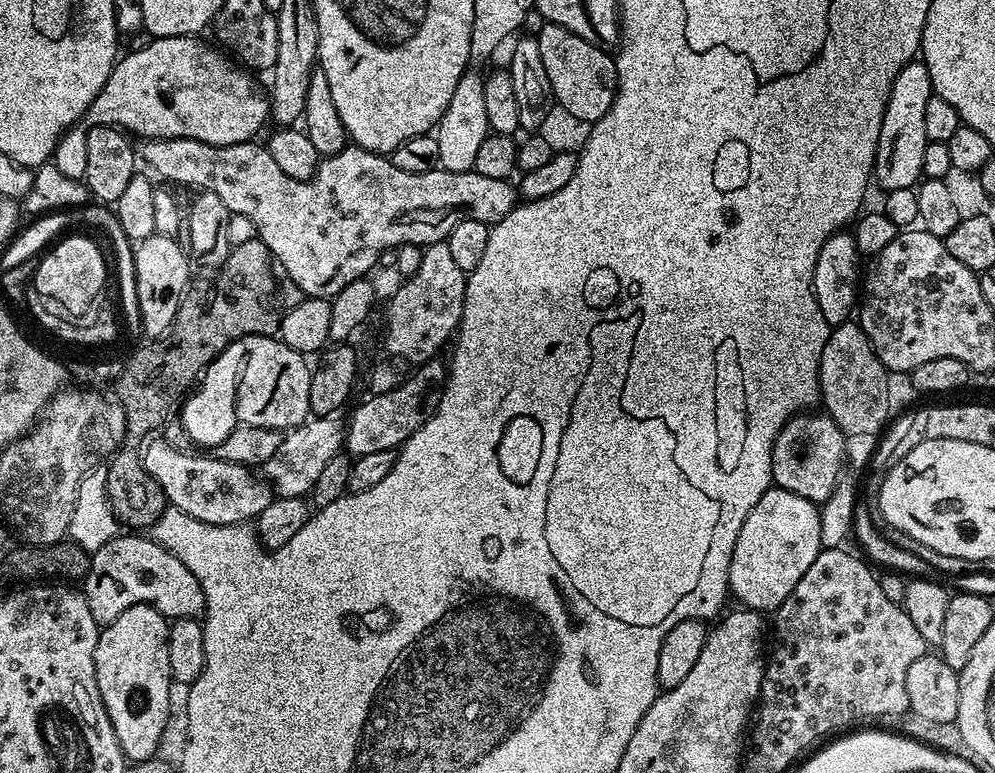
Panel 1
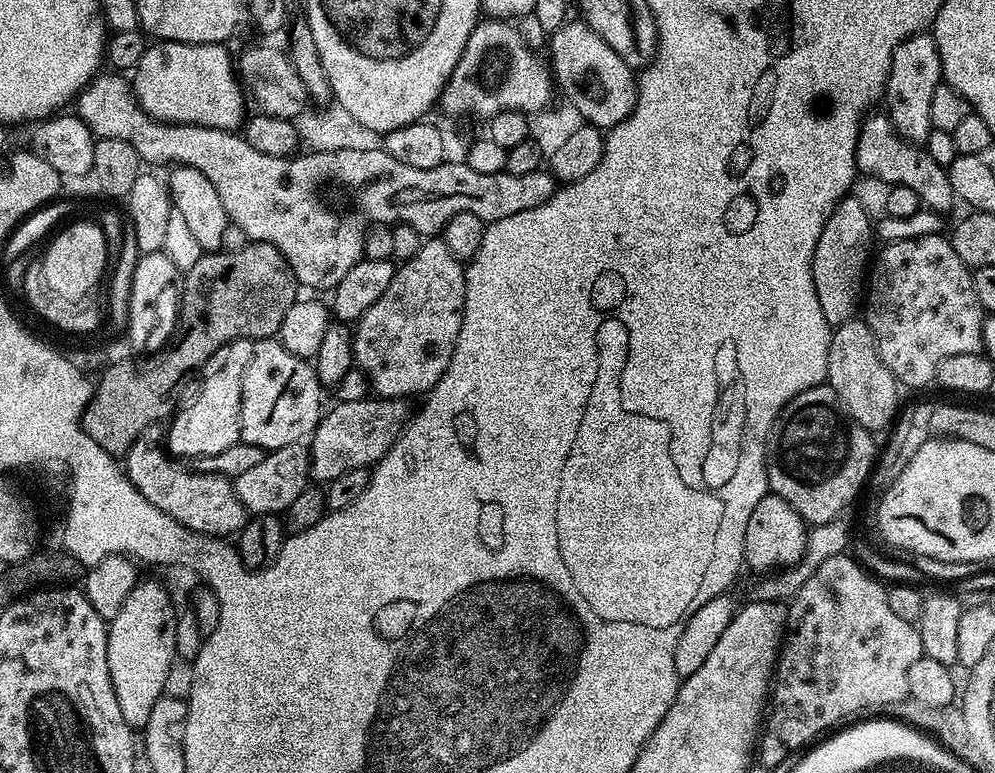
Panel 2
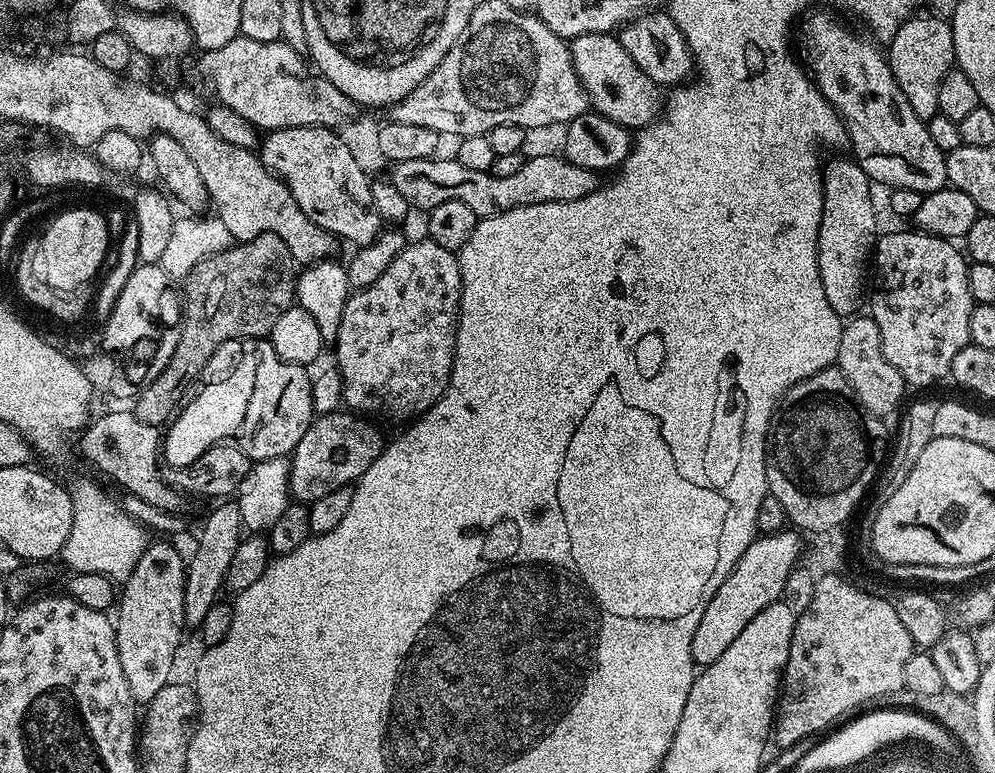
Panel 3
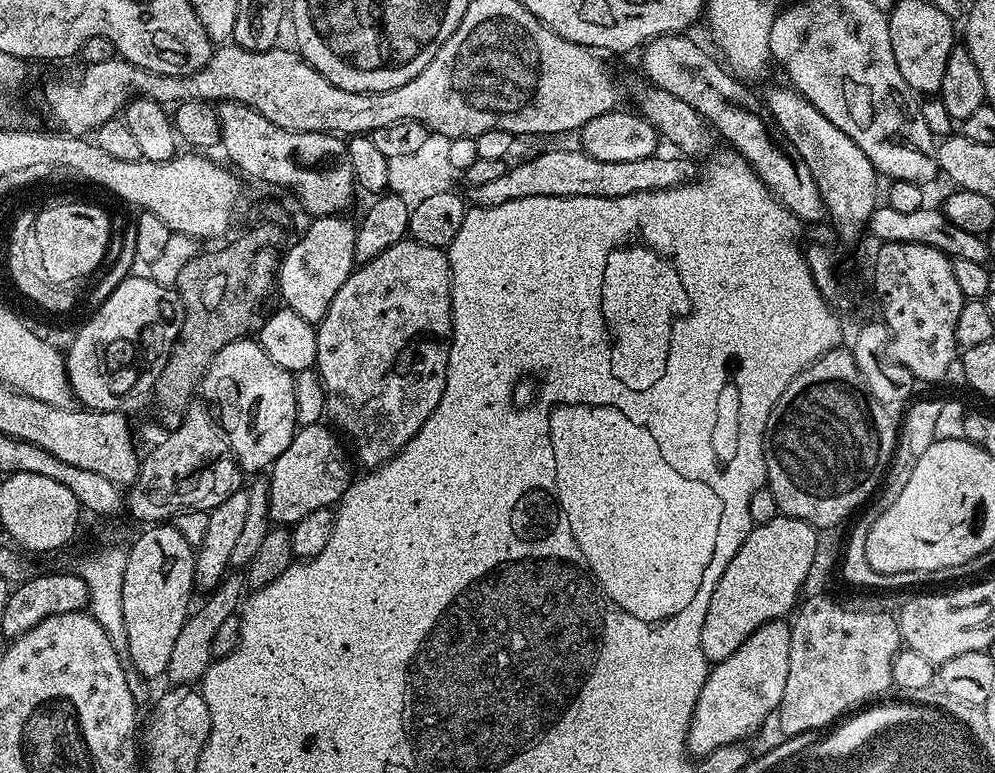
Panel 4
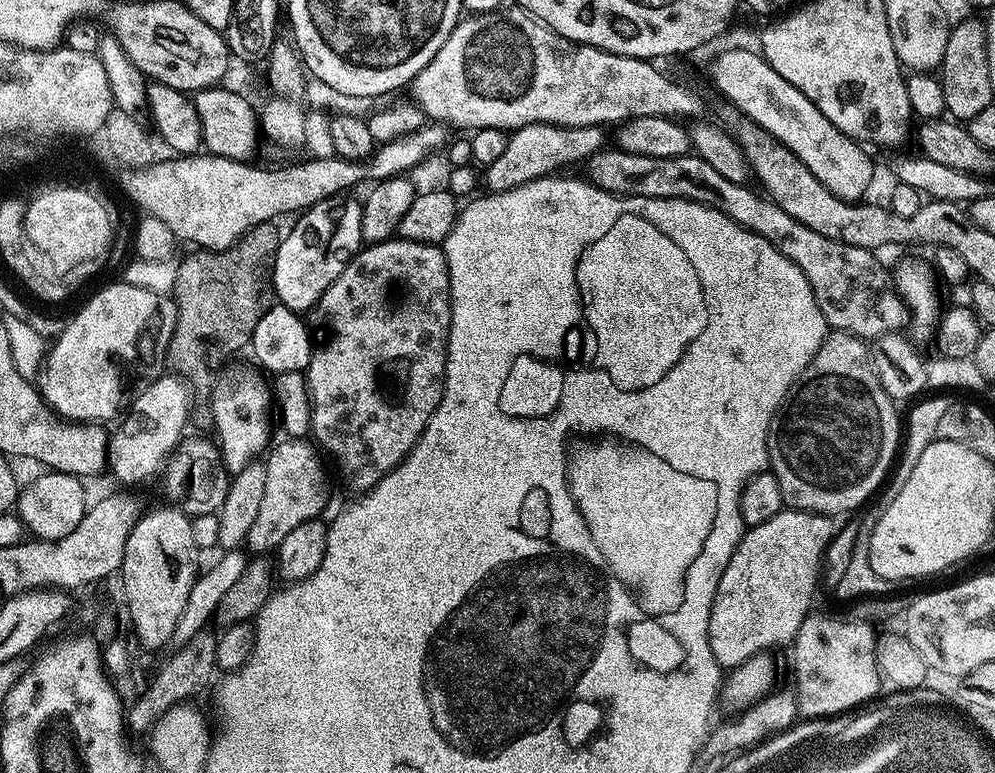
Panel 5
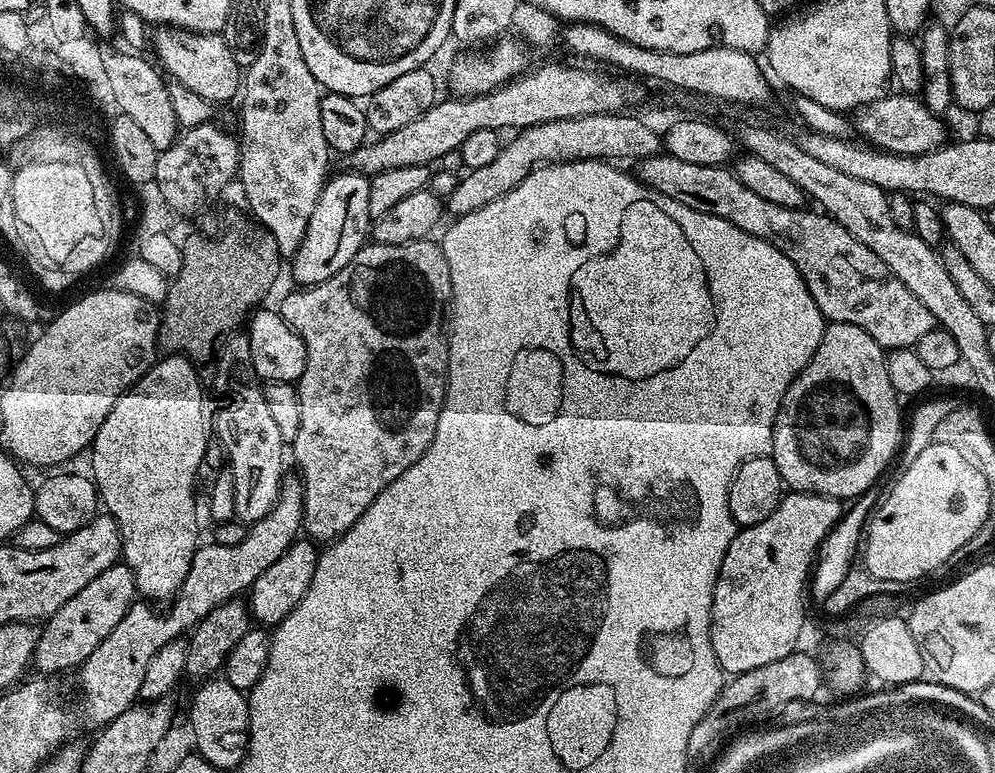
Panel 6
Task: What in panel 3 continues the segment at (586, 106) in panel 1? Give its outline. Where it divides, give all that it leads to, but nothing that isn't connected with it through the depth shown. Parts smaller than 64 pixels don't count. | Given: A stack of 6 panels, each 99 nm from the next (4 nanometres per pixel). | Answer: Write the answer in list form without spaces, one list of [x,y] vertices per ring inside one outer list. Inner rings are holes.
[[[595,32],[576,36],[568,44],[572,65],[580,79],[580,85],[588,95],[591,111],[618,122],[629,130],[645,128],[653,124],[662,111],[662,88],[649,76],[638,70],[638,62],[626,54],[619,35],[610,32]]]

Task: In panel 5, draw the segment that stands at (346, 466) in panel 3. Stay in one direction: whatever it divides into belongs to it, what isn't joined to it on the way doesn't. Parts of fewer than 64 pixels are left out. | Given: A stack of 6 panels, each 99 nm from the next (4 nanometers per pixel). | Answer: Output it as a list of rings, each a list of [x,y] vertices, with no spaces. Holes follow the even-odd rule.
[[[284,438],[281,441],[281,444],[271,445],[268,460],[263,461],[266,486],[263,487],[262,503],[258,506],[258,514],[246,541],[247,551],[252,554],[275,553],[290,530],[302,522],[317,519],[328,504],[328,476],[324,473],[317,445],[304,438]]]

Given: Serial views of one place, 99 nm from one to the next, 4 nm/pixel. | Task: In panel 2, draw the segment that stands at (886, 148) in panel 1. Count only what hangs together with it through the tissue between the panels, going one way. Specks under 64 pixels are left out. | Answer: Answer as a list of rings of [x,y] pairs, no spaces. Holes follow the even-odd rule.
[[[932,35],[911,36],[902,42],[902,46],[898,46],[898,50],[894,50],[882,100],[883,103],[888,103],[886,115],[901,138],[913,142],[927,141],[928,135],[933,130],[930,122],[930,101],[934,90],[938,90],[941,82],[942,62]]]

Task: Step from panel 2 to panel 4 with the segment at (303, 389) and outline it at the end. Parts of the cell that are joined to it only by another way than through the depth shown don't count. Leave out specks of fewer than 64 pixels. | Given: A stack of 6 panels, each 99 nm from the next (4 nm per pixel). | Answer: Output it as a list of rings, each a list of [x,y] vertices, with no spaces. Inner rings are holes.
[[[252,338],[222,346],[206,370],[203,399],[220,407],[218,420],[222,431],[245,473],[260,474],[271,469],[278,454],[282,454],[294,438],[298,425],[292,378],[293,373],[282,370],[278,362],[270,362],[266,350]]]

